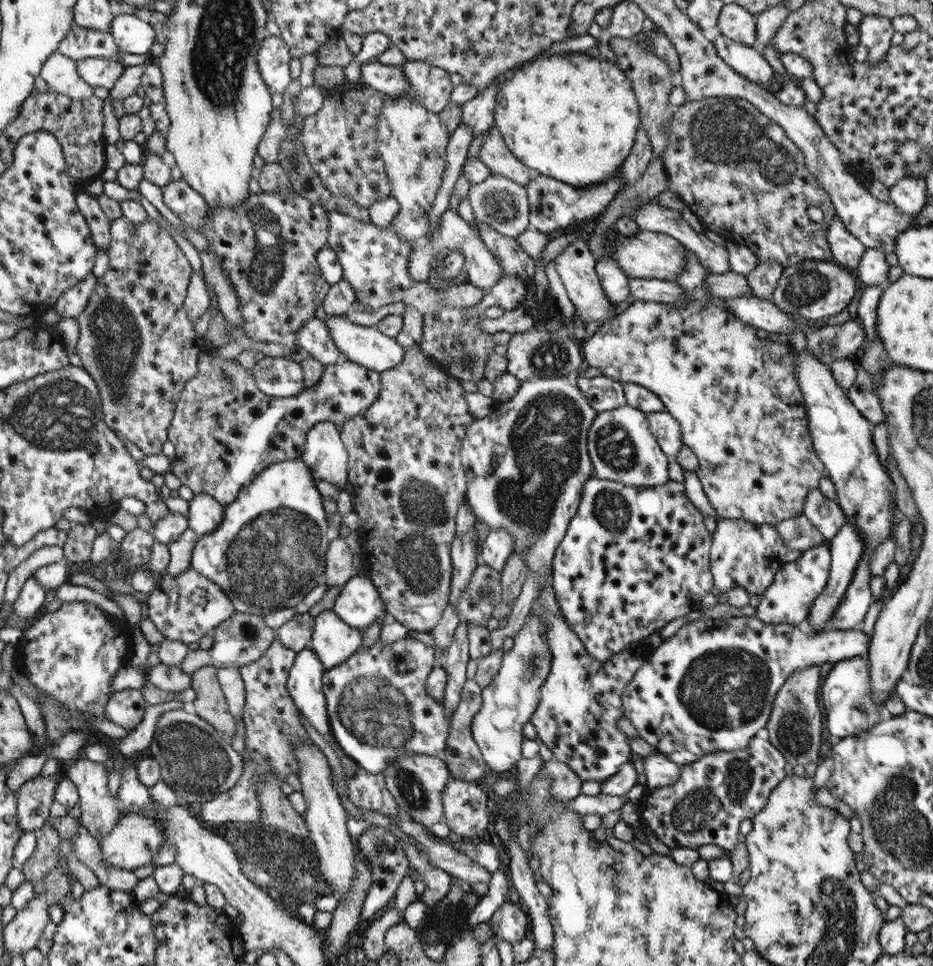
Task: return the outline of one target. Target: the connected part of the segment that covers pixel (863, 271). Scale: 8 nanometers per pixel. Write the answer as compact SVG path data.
M867 248L853 273L859 277L863 286L882 286L889 279L891 266L885 259L885 254L876 248Z

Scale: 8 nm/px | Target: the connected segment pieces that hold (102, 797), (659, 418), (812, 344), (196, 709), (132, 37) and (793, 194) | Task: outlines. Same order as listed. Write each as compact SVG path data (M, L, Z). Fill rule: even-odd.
M87 758L76 759L66 772L67 778L70 779L77 788L79 794L79 805L82 810L82 823L87 833L96 838L99 842L104 839L110 831L118 825L124 811L124 806L119 798L112 796L108 790L109 772L102 763L90 761Z
M658 411L648 413L649 427L652 434L656 436L659 448L663 450L667 456L674 456L680 453L683 440L678 421L668 411Z
M850 319L838 326L825 326L806 335L806 349L828 366L830 363L847 359L866 346L866 333L862 322Z
M203 666L191 674L191 687L196 692L196 699L190 710L209 722L230 744L238 732L233 714L217 679L217 668Z
M120 14L113 17L109 32L121 52L147 54L152 48L156 34L152 26L138 18L138 14Z
M704 97L702 100L684 103L679 106L678 112L674 114L674 119L670 125L670 136L668 148L663 152L663 165L667 172L667 188L678 194L685 206L688 207L701 221L706 229L717 232L727 243L748 247L758 259L758 262L775 260L782 266L796 265L806 260L831 261L831 250L827 241L827 230L835 217L835 206L832 204L830 195L820 186L816 177L808 170L803 152L788 138L786 131L779 125L774 124L760 113L758 109L747 100L736 97ZM811 206L820 208L824 218L820 223L810 220L806 210Z

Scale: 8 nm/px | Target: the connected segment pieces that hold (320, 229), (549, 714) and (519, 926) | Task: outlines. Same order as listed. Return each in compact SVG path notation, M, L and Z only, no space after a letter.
M294 190L263 192L247 198L241 206L212 208L209 211L205 237L238 293L240 314L244 320L242 330L250 339L283 345L293 349L294 353L300 351L296 334L304 322L316 317L316 307L331 288L317 263L318 251L330 242L328 213L324 202L306 200Z
M548 583L542 596L538 598L539 616L545 620L547 629L545 630L545 640L547 640L549 651L551 652L551 670L543 684L540 695L539 706L529 720L536 729L536 740L540 740L550 748L554 758L567 764L583 780L596 780L604 782L607 778L614 776L620 764L629 762L630 744L628 735L618 728L618 720L622 718L622 701L624 700L625 688L629 682L639 672L639 668L651 658L651 653L644 639L630 643L626 649L612 655L605 661L596 660L586 649L577 632L564 619L561 613L561 606L554 596L553 585Z
M507 900L490 917L490 930L496 937L514 945L514 943L529 936L528 920L528 915L521 904Z

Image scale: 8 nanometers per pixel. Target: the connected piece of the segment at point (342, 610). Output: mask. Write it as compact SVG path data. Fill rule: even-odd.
M355 574L347 583L342 585L340 594L336 598L333 611L345 622L363 632L371 627L372 623L378 623L382 627L385 611L384 602L380 599L380 593L368 576Z

